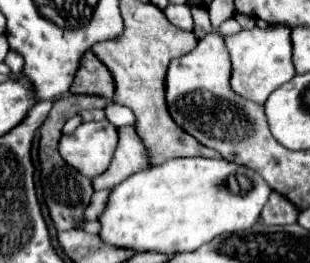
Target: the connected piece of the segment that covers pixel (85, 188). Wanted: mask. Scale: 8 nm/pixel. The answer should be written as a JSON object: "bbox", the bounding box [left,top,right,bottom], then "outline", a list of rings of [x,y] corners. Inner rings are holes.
{"bbox":[39,94,109,230],"outline":[[[69,94],[61,100],[57,100],[47,116],[47,120],[41,126],[41,140],[39,140],[39,158],[41,158],[41,186],[43,186],[43,194],[45,194],[45,202],[49,206],[51,218],[55,222],[55,226],[59,230],[73,230],[79,224],[83,224],[83,214],[85,208],[91,202],[93,196],[93,186],[91,186],[91,178],[83,176],[79,170],[75,170],[73,166],[69,168],[69,164],[59,156],[57,152],[57,142],[61,138],[61,128],[63,124],[77,116],[81,110],[93,110],[93,108],[105,108],[109,104],[109,100],[99,98],[99,96],[77,96],[77,94]]]}

